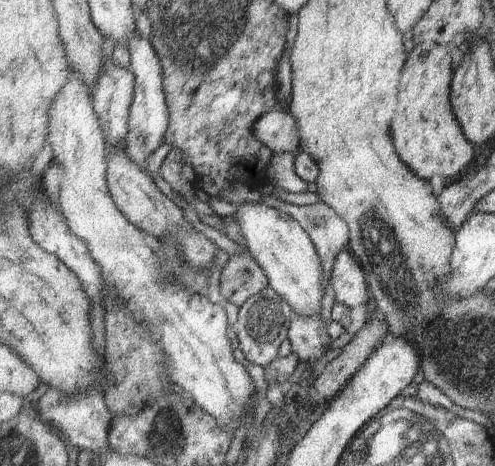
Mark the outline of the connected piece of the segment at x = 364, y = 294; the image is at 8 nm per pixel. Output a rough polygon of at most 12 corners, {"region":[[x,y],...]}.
{"region":[[343,248],[330,277],[335,301],[349,309],[369,302],[363,268]]}

